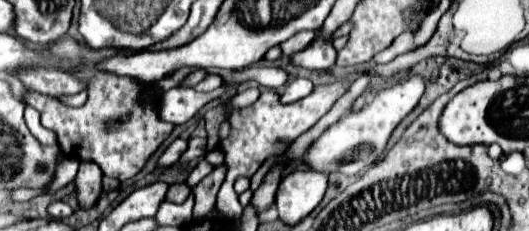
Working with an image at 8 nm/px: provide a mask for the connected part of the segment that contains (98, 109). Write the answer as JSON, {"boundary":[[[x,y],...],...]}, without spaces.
{"boundary":[[[98,71],[88,85],[88,101],[80,109],[66,107],[58,99],[24,89],[27,106],[40,111],[41,123],[58,137],[60,151],[68,159],[94,161],[106,177],[126,181],[134,177],[148,161],[148,157],[168,139],[174,123],[166,123],[158,115],[160,91],[156,85],[144,85],[126,75]]]}

